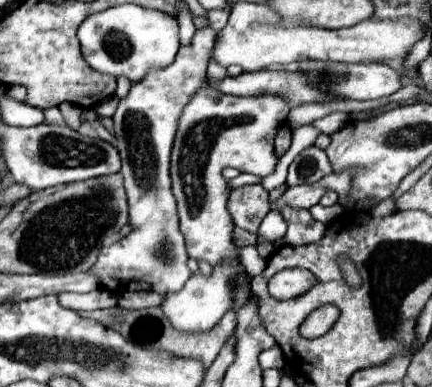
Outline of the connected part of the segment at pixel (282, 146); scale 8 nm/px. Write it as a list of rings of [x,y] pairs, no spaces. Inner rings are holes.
[[[282,126],[276,134],[274,141],[274,152],[278,157],[281,157],[289,148],[292,143],[291,130],[286,126]]]

